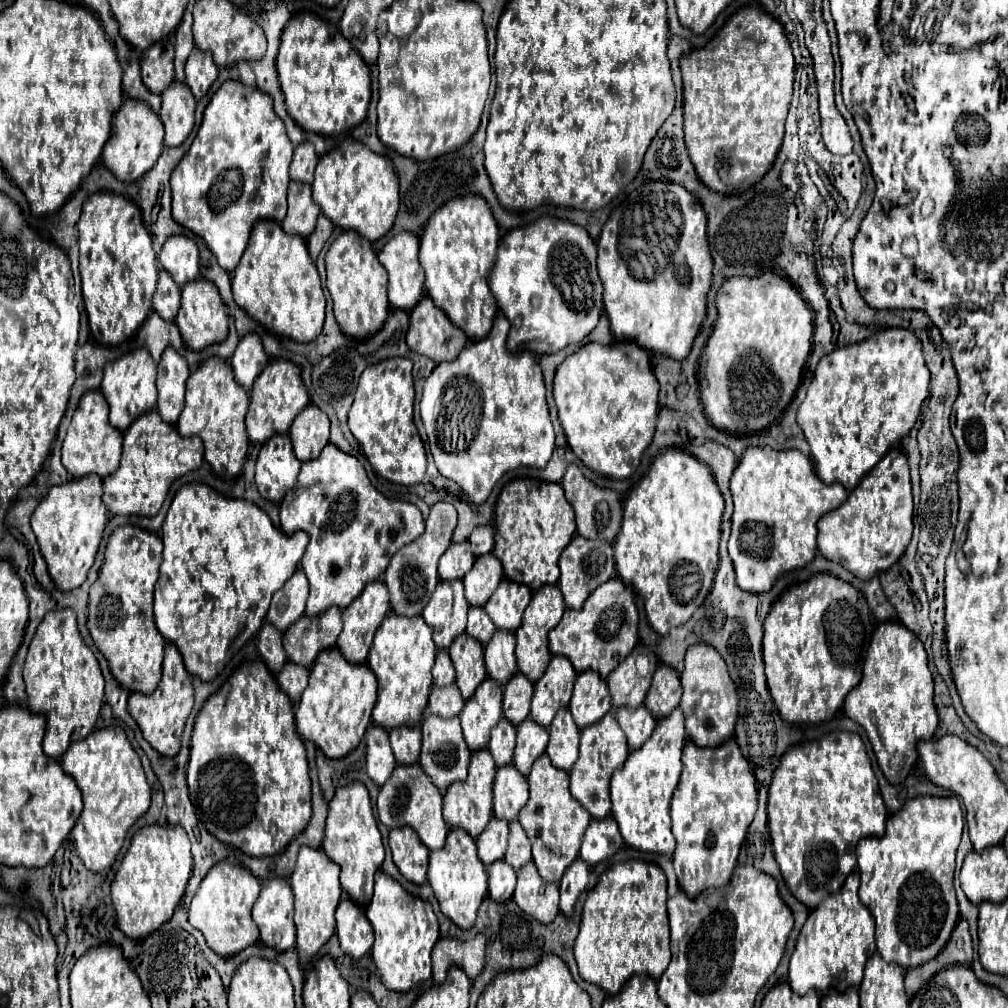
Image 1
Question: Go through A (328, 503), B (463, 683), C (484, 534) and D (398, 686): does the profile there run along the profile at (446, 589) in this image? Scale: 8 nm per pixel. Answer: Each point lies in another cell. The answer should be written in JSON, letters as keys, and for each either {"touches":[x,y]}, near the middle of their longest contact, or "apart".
{"A":"apart","B":{"touches":[455,638]},"C":"apart","D":{"touches":[431,631]}}

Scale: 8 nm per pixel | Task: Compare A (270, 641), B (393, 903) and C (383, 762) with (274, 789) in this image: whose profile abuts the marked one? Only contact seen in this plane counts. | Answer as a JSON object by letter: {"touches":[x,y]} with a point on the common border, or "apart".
{"A":{"touches":[268,668]},"B":"apart","C":"apart"}

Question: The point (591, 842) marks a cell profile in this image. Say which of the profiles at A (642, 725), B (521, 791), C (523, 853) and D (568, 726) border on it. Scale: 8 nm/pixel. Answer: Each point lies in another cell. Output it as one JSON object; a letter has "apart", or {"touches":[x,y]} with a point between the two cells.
{"A":"apart","B":"apart","C":"apart","D":"apart"}

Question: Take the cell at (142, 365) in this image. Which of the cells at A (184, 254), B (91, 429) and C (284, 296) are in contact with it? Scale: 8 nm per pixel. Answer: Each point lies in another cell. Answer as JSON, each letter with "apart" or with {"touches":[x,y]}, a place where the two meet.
{"A":"apart","B":{"touches":[108,411]},"C":"apart"}

